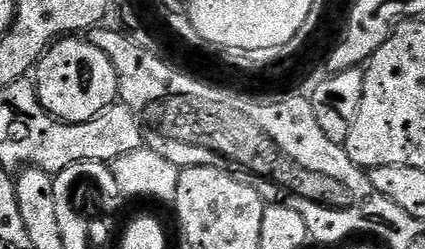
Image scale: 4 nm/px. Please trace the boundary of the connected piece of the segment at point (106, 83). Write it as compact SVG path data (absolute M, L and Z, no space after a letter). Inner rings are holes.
M67 36L51 45L36 67L38 99L61 122L87 122L119 101L112 60L82 36Z

